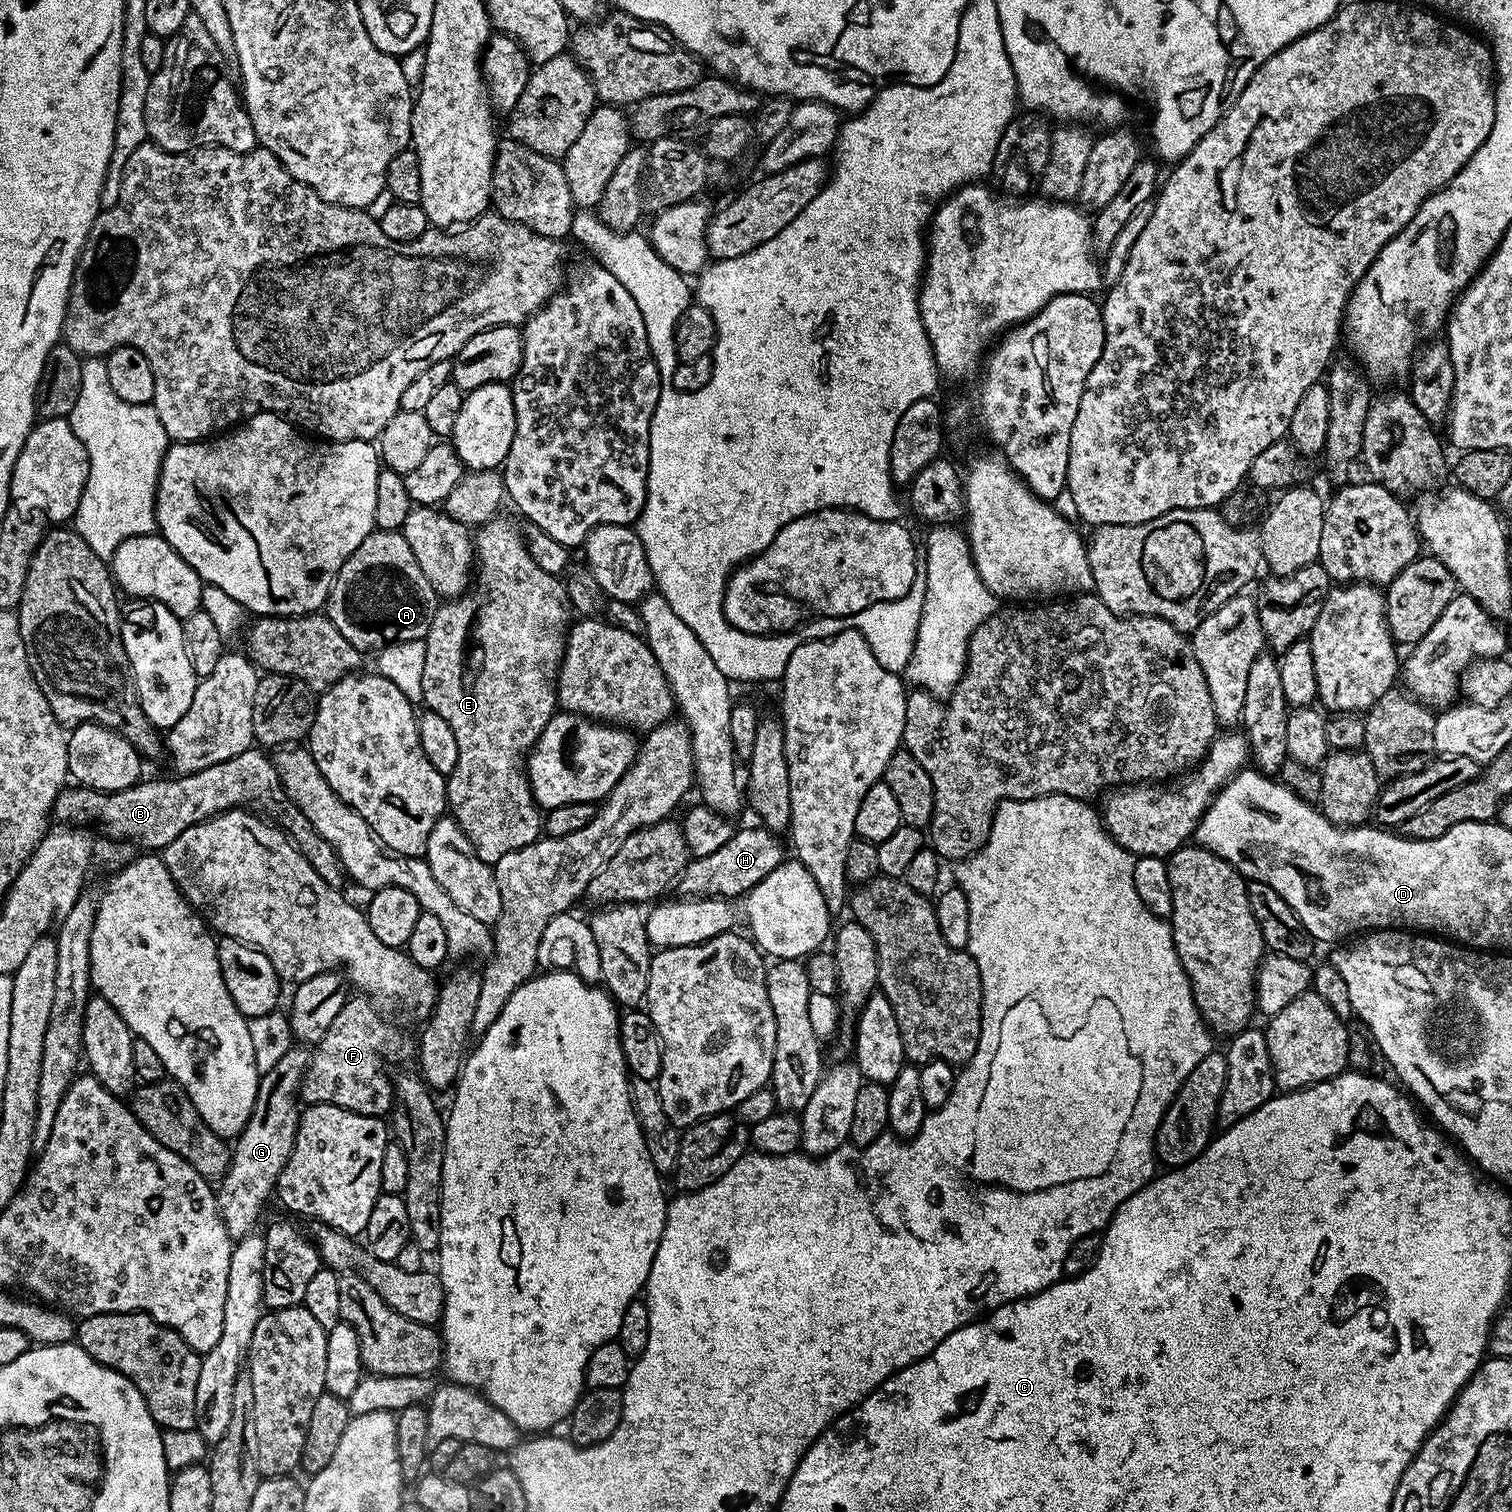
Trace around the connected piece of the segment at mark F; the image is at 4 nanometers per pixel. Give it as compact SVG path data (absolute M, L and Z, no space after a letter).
M363 994L349 995L334 1022L330 1022L330 1030L315 1041L298 1093L305 1105L333 1104L354 1114L381 1118L393 1111L394 1080L384 1069L384 1056L402 1051L404 1040L376 1013L372 1004L375 1003Z

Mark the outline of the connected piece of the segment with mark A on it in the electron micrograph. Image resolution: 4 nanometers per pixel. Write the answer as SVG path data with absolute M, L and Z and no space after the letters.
M373 530L342 562L342 570L332 583L326 601L326 615L328 621L350 642L350 646L357 648L361 654L372 654L386 647L388 644L423 640L430 630L430 622L434 618L438 607L438 597L434 586L426 582L426 574L422 574L422 566L418 566L418 558L414 558L414 550L410 550L410 542L406 542L403 531L381 532Z

